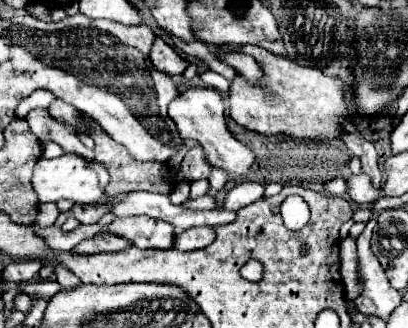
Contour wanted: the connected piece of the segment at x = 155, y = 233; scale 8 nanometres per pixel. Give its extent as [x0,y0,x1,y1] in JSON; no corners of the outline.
[109,216,175,250]

